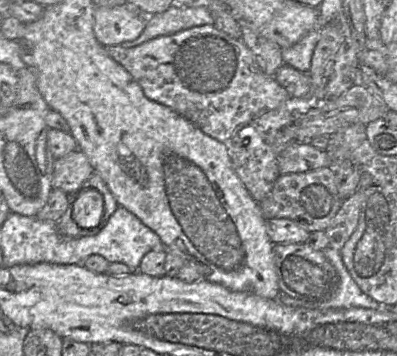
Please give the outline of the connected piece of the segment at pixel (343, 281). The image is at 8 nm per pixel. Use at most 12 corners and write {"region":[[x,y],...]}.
{"region":[[340,251],[322,252],[338,274],[338,287],[327,300],[309,300],[280,293],[281,303],[316,307],[378,309],[343,263]]}

